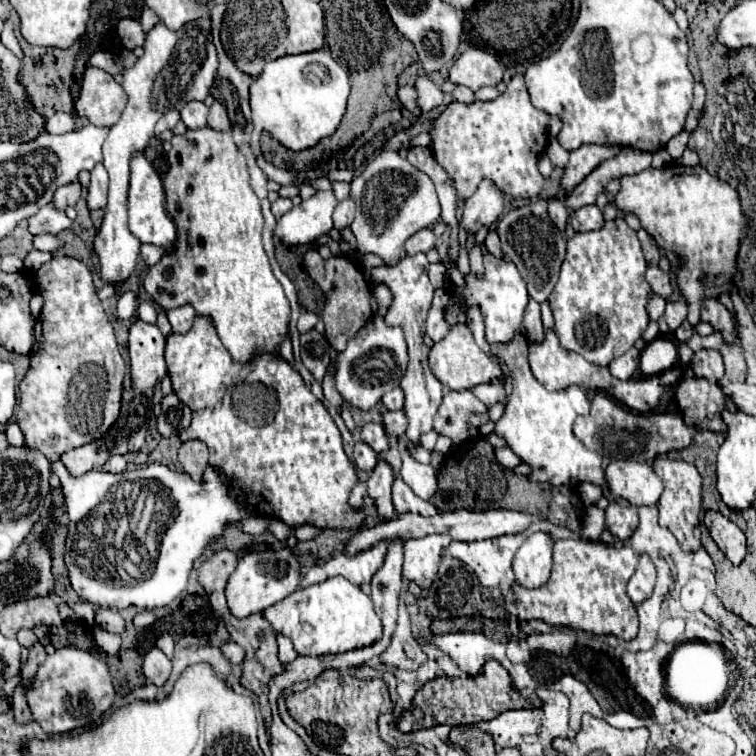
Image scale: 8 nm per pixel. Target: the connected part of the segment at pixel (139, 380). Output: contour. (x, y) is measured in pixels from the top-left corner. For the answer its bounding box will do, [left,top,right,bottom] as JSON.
[61,319,167,477]

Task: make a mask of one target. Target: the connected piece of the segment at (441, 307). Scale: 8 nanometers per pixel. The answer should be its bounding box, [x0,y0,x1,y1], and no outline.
[427,289,449,341]

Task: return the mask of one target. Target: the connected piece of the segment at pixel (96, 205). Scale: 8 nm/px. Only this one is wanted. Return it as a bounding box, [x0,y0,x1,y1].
[87,163,107,209]

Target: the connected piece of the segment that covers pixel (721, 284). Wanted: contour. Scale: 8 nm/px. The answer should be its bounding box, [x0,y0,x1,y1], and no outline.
[615,163,745,325]

